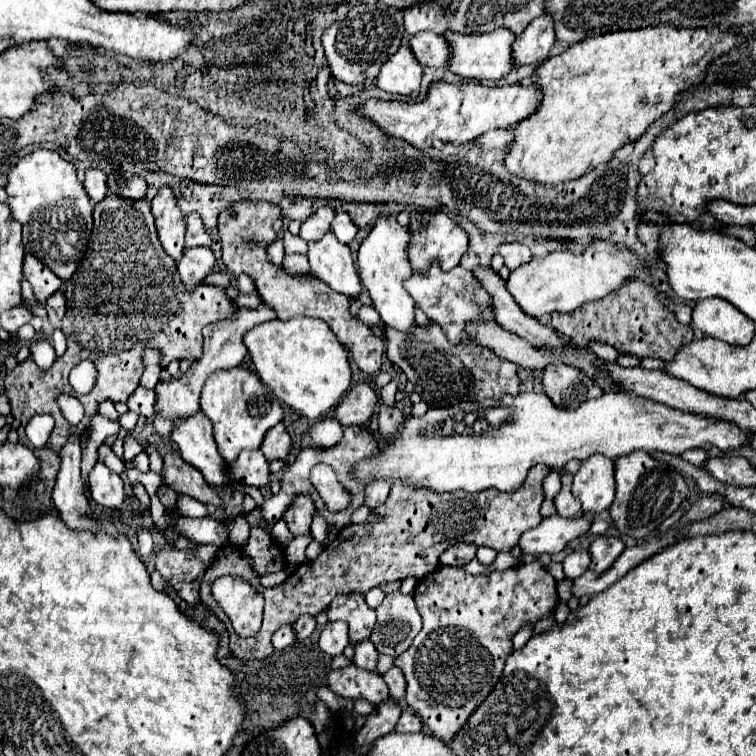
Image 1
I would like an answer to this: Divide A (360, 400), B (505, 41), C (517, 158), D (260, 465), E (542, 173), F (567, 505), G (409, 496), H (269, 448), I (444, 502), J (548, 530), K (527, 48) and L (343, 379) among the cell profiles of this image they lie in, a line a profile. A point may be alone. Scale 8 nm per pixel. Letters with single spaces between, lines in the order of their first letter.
A
B
C E
D
F
G I
H
J
K
L

